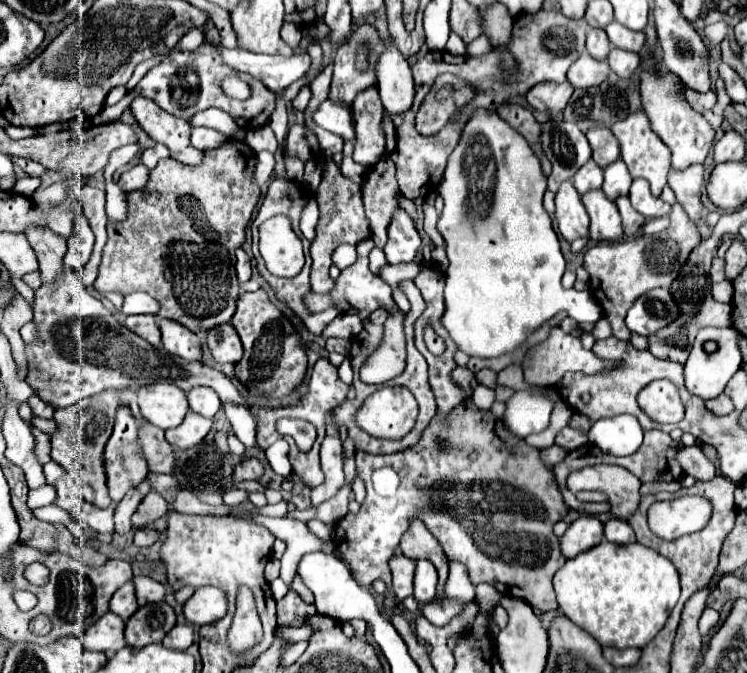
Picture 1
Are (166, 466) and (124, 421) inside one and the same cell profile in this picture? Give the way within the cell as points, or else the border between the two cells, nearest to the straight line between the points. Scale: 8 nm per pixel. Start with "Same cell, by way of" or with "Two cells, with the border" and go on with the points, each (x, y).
Two cells, with the border (138, 422), (140, 454), (143, 454), (144, 458), (147, 460), (147, 465), (150, 469), (150, 472)

